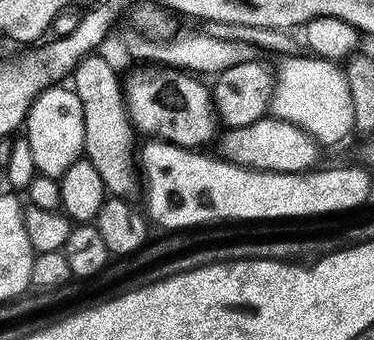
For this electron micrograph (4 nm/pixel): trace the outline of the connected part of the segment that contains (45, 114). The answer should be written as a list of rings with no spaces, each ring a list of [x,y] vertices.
[[[68,85],[46,88],[30,105],[24,119],[22,135],[28,140],[39,174],[57,181],[64,176],[66,169],[70,169],[70,165],[77,163],[84,155],[86,125],[82,101],[78,101],[75,90]]]

